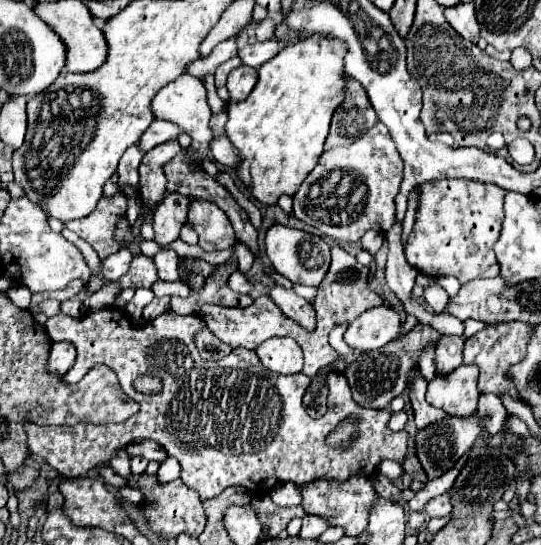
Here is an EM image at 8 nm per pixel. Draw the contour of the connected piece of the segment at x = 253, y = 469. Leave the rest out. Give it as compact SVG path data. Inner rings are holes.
M105 307L99 311L87 311L83 317L69 317L65 313L57 313L47 321L47 333L51 331L53 341L71 341L77 349L77 361L71 367L71 371L65 375L65 383L77 383L91 367L105 363L111 367L125 393L141 403L139 413L135 413L131 419L119 425L73 425L73 427L55 427L55 425L37 425L33 421L25 421L25 433L27 433L27 445L31 455L37 455L43 459L49 467L59 471L63 477L83 477L93 465L107 463L115 451L121 447L139 441L139 439L151 439L159 443L167 455L179 459L181 463L181 479L187 487L199 493L201 499L211 499L219 495L229 485L243 485L249 489L251 495L263 495L263 491L273 489L277 483L309 483L309 481L347 481L353 475L371 477L379 463L383 459L393 459L397 463L405 461L407 455L407 439L409 433L403 431L391 431L387 427L391 419L389 409L369 409L359 407L355 403L349 383L343 373L329 373L325 377L325 387L329 391L327 395L327 415L323 419L313 419L305 415L305 409L301 405L303 395L307 393L311 379L303 373L297 375L277 375L267 371L261 363L255 351L249 349L233 349L225 359L221 361L203 361L199 357L195 335L205 329L205 323L199 315L177 315L173 311L165 311L163 315L131 327L131 319L113 307ZM151 375L161 379L161 391L159 393L141 393L135 389L135 379ZM357 415L359 427L355 435L355 443L347 447L345 451L325 447L325 437L339 425L341 419Z

